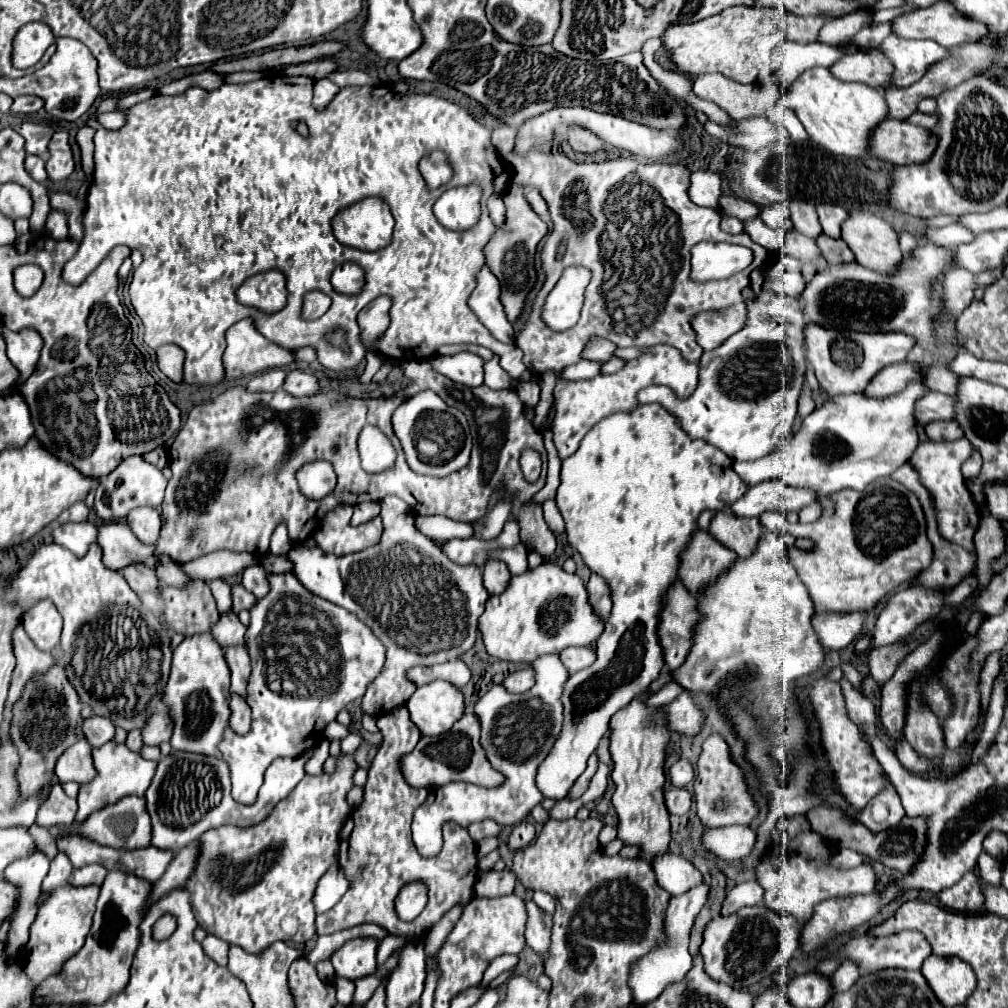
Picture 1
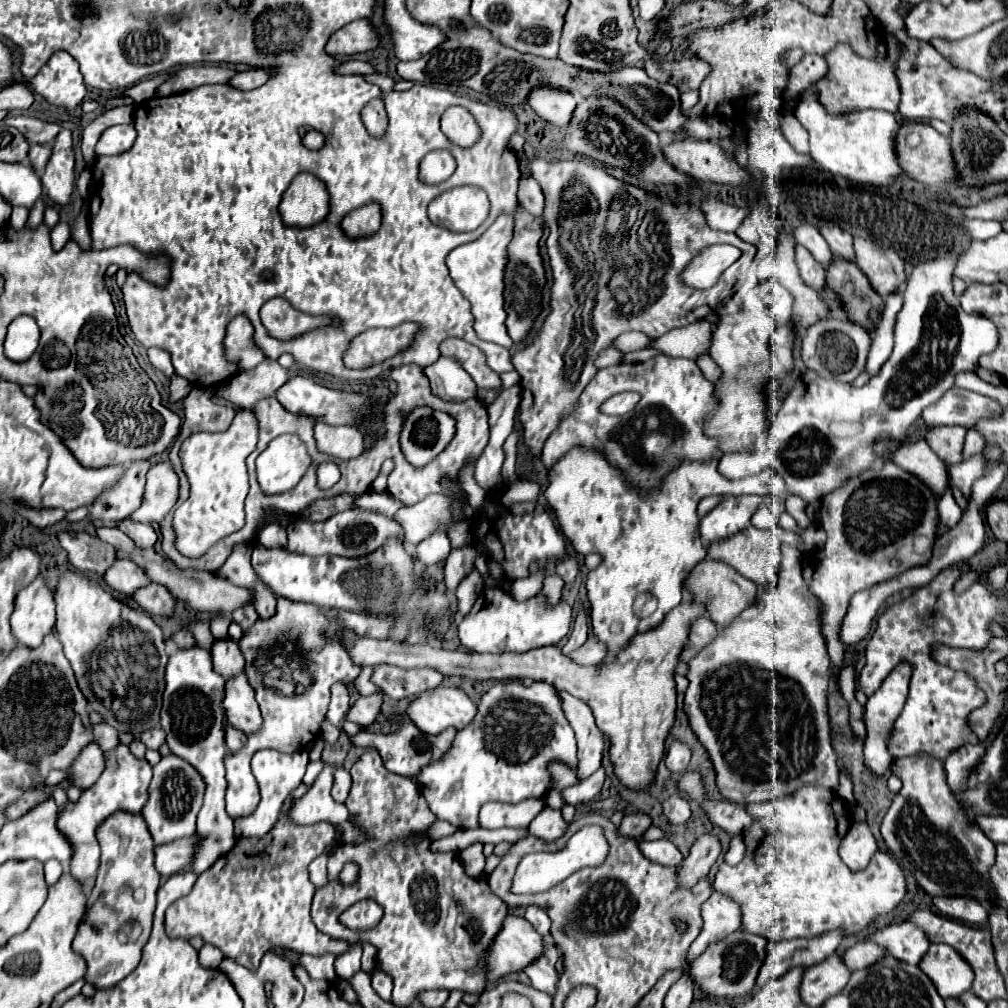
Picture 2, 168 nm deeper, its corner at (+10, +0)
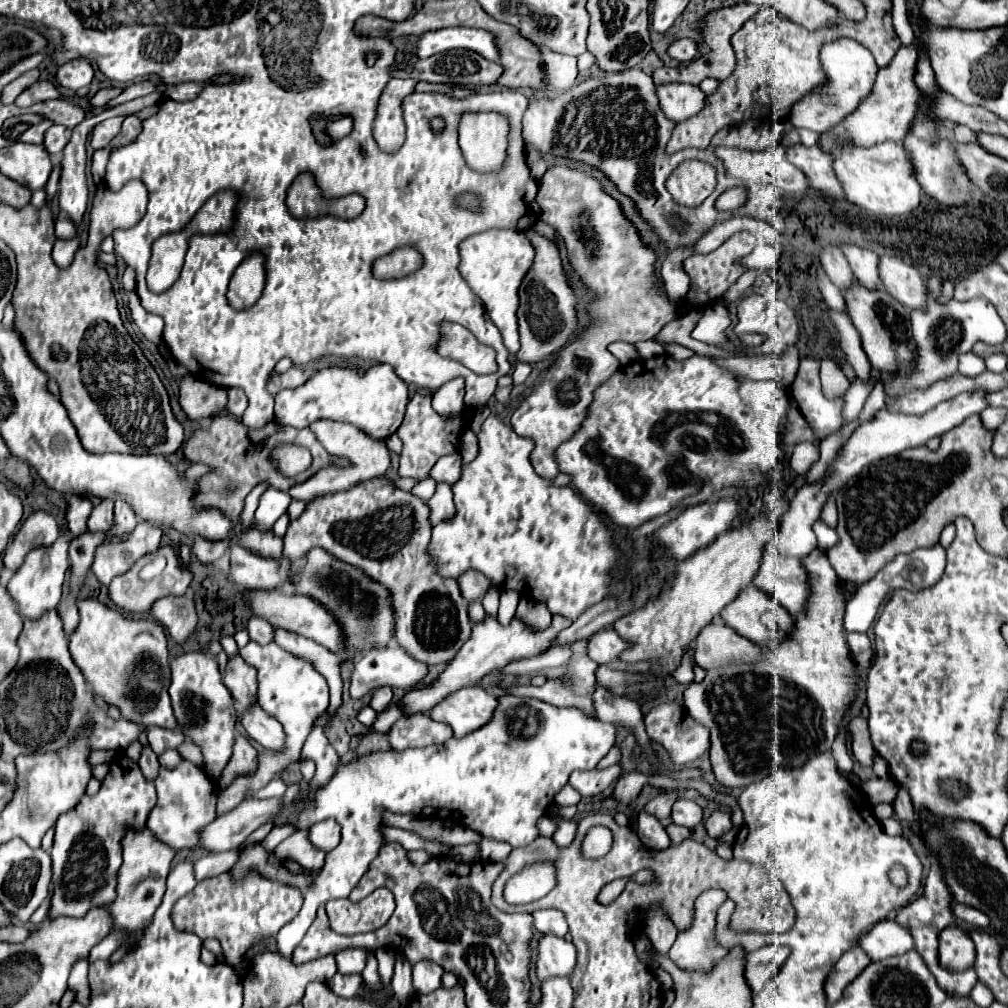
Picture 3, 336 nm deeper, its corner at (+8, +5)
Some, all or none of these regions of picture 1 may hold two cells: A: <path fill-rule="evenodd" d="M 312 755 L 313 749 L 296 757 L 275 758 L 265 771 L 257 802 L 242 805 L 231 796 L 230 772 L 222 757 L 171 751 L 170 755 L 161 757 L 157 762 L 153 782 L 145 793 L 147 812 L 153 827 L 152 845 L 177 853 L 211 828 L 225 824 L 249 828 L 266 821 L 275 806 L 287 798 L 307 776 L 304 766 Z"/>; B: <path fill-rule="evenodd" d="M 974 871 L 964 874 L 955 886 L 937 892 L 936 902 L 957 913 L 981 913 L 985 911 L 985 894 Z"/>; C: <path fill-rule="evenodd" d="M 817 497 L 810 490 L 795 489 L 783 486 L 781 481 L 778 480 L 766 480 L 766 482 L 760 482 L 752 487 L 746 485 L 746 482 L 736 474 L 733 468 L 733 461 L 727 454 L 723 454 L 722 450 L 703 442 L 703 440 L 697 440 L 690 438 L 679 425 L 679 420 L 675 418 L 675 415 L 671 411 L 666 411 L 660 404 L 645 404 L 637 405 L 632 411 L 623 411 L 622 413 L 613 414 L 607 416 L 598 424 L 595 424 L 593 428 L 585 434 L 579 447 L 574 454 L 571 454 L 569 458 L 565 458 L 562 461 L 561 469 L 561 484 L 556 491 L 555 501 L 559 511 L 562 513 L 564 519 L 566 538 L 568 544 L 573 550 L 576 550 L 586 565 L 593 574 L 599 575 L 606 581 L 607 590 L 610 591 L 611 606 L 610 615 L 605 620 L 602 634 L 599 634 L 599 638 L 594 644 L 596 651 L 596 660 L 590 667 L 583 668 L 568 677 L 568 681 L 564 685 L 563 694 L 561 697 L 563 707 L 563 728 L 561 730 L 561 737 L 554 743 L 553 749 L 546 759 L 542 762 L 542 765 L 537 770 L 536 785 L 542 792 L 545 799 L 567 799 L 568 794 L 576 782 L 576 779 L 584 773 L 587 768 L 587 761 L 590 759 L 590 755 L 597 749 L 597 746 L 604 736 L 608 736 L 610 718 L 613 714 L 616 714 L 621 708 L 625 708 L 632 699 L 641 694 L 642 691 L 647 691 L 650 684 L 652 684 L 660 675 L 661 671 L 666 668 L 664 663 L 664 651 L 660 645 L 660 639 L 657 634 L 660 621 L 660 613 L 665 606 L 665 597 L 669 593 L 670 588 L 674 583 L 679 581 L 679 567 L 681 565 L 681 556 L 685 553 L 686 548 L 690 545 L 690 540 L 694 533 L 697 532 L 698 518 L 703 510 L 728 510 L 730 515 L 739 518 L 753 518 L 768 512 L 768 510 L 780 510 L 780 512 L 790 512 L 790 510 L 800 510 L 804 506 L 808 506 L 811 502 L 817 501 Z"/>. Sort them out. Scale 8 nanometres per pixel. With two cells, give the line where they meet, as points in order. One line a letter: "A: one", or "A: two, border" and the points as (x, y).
A: one
B: one
C: two, border (749, 487), (739, 498), (728, 509)

